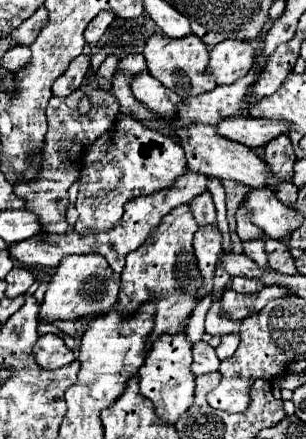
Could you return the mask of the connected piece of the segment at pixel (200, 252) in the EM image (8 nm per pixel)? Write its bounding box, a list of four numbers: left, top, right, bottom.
[194,225,222,299]

